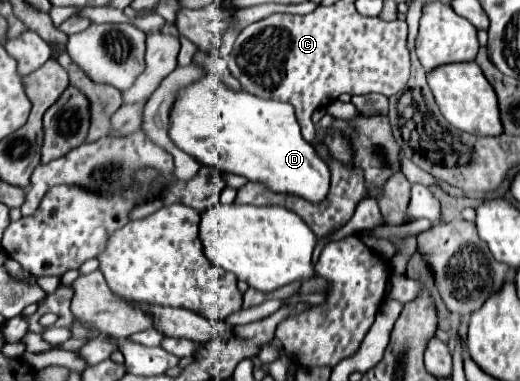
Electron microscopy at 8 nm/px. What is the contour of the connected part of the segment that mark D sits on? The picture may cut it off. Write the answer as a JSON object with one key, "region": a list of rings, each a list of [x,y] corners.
{"region":[[[207,74],[183,88],[173,112],[169,138],[201,164],[245,176],[271,192],[293,194],[313,204],[327,198],[331,182],[329,166],[317,148],[301,138],[291,104],[263,100],[249,92],[233,92],[219,78]]]}

